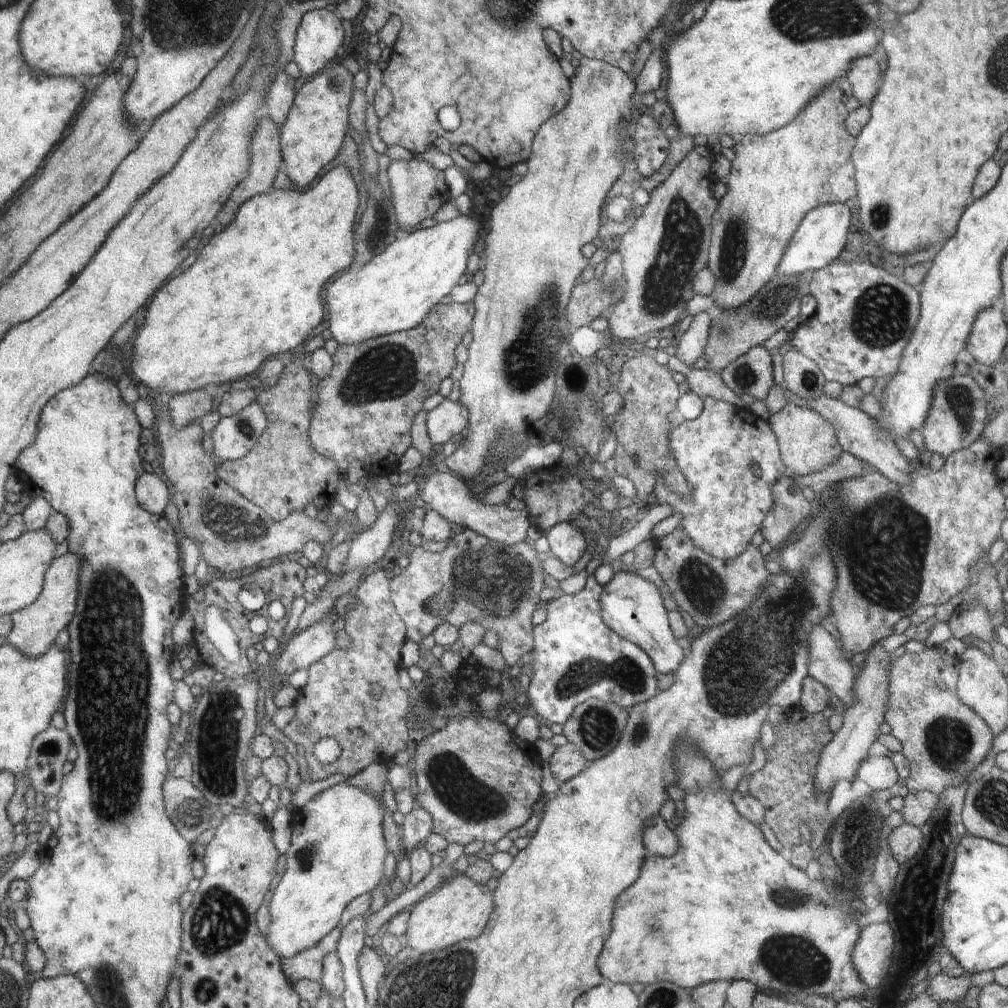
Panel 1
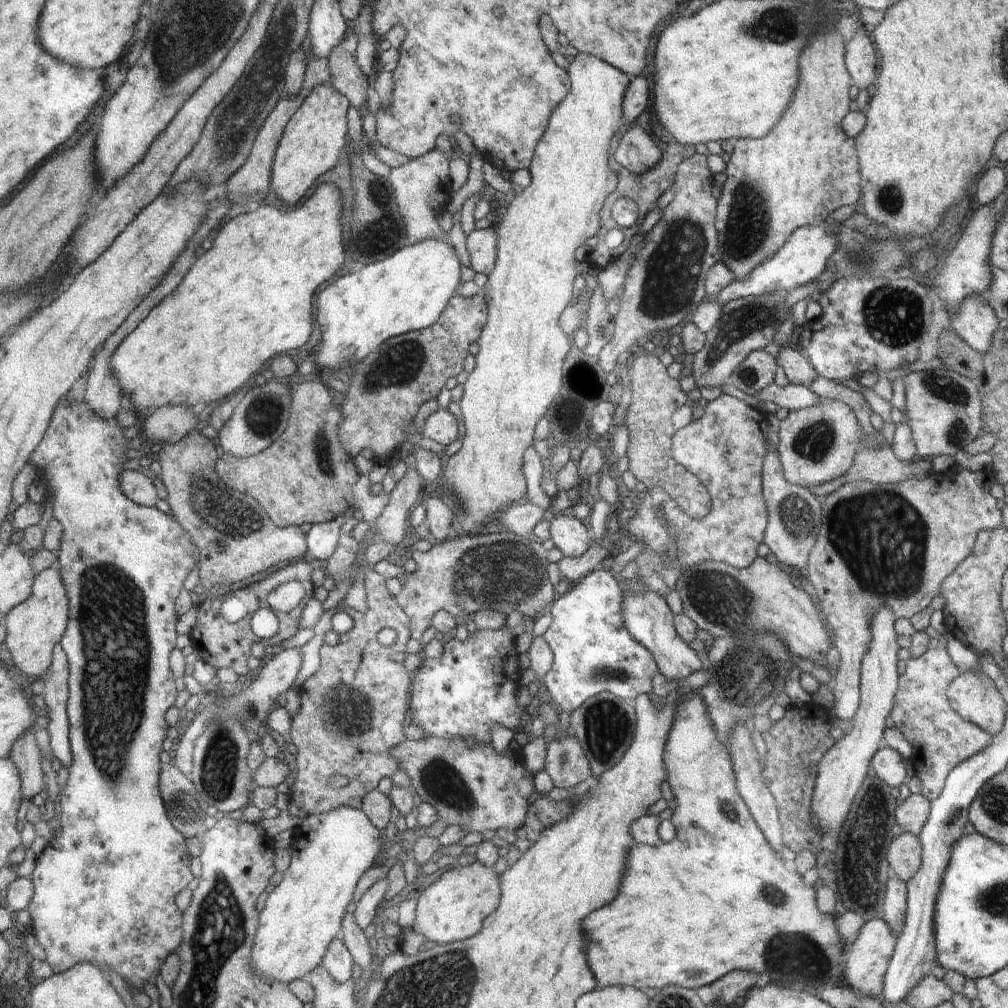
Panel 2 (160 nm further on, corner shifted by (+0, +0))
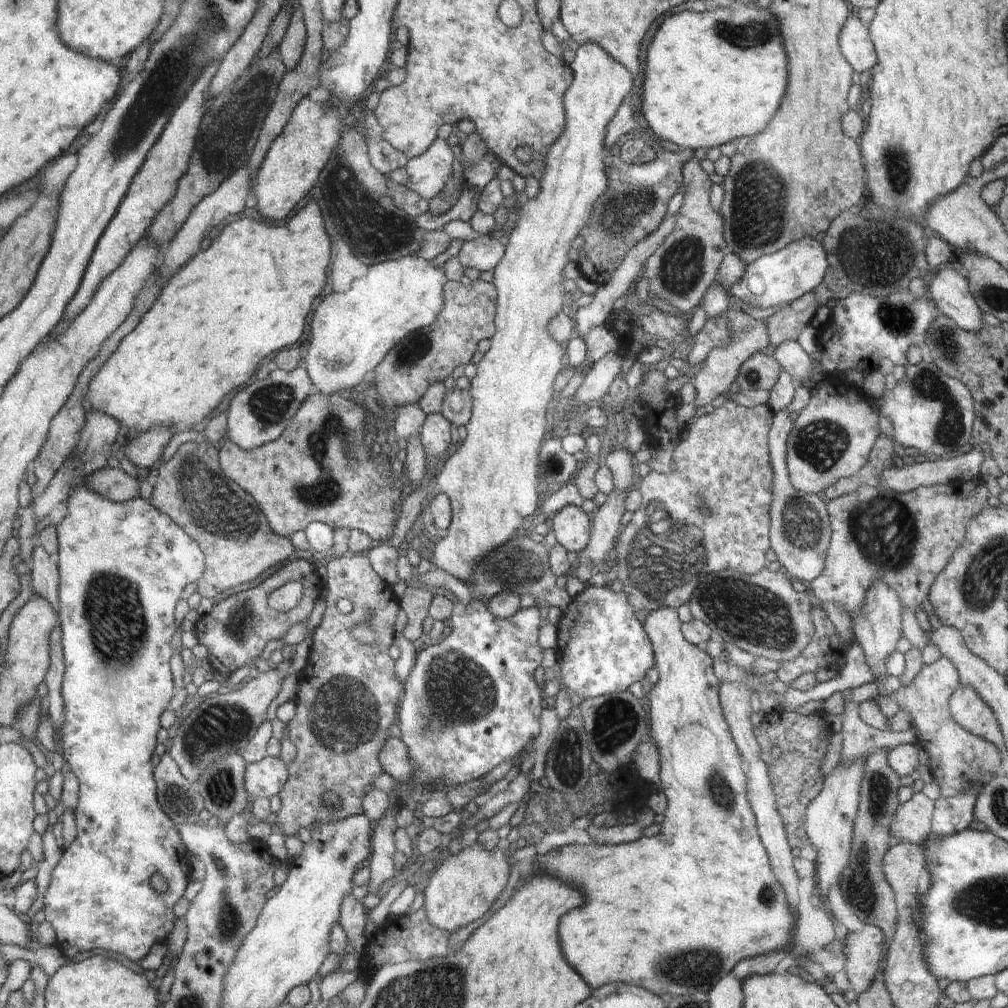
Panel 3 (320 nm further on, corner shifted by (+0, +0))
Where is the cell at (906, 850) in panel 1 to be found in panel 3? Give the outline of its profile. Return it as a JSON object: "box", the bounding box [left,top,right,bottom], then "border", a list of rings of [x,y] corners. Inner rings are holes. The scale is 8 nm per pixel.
{"box":[883,842,926,894],"border":[[[898,842],[889,848],[883,859],[885,878],[894,893],[916,894],[918,880],[926,866],[926,850],[912,842]]]}

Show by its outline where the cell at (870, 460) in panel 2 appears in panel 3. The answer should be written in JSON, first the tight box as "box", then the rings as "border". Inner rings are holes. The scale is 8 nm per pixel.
{"box":[882,446,987,492],"border":[[[974,446],[963,456],[953,454],[935,461],[890,468],[882,472],[883,486],[893,492],[911,492],[914,488],[951,481],[967,482],[979,477],[980,466],[986,456],[987,450]]]}

